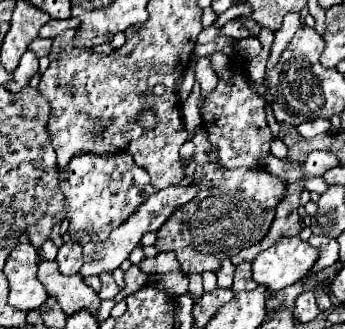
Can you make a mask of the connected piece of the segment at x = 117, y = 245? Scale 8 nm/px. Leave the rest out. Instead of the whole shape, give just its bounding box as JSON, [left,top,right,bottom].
[80,183,198,277]

